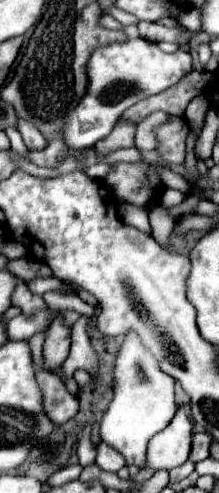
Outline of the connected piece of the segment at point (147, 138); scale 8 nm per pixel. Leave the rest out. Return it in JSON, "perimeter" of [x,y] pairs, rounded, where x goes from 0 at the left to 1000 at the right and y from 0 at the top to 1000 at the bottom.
{"perimeter":[[[699,227],[671,235],[653,247],[626,252],[626,300],[653,308],[708,304],[717,300],[717,280],[708,280],[708,260],[726,252],[753,252],[781,235],[753,227]]]}

